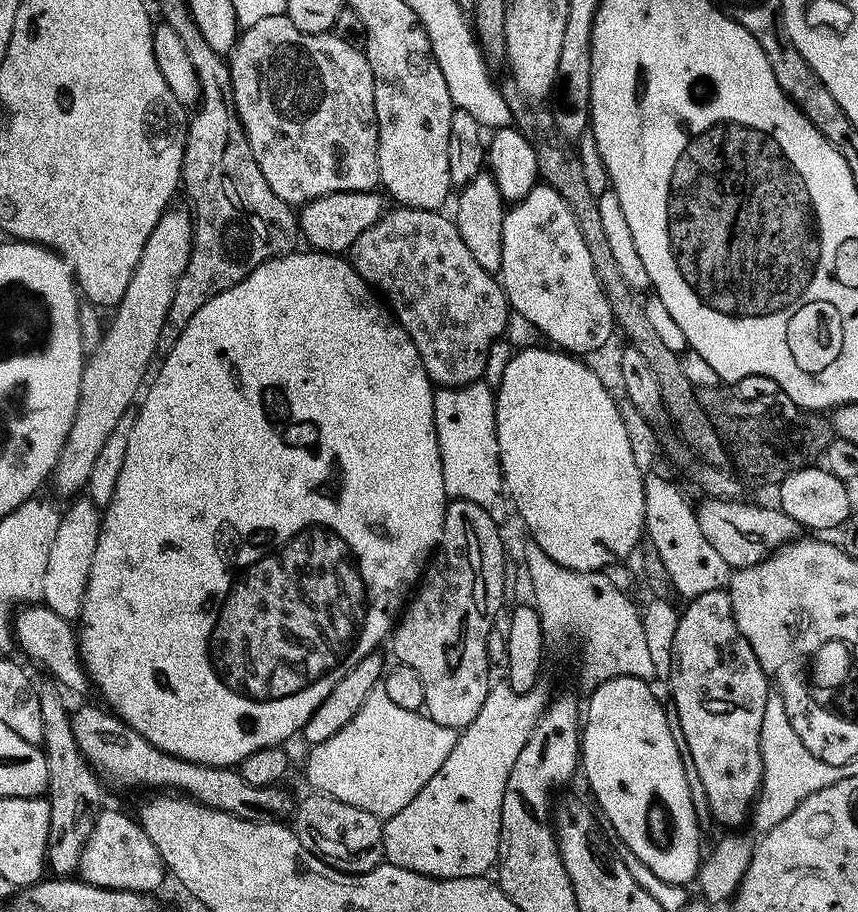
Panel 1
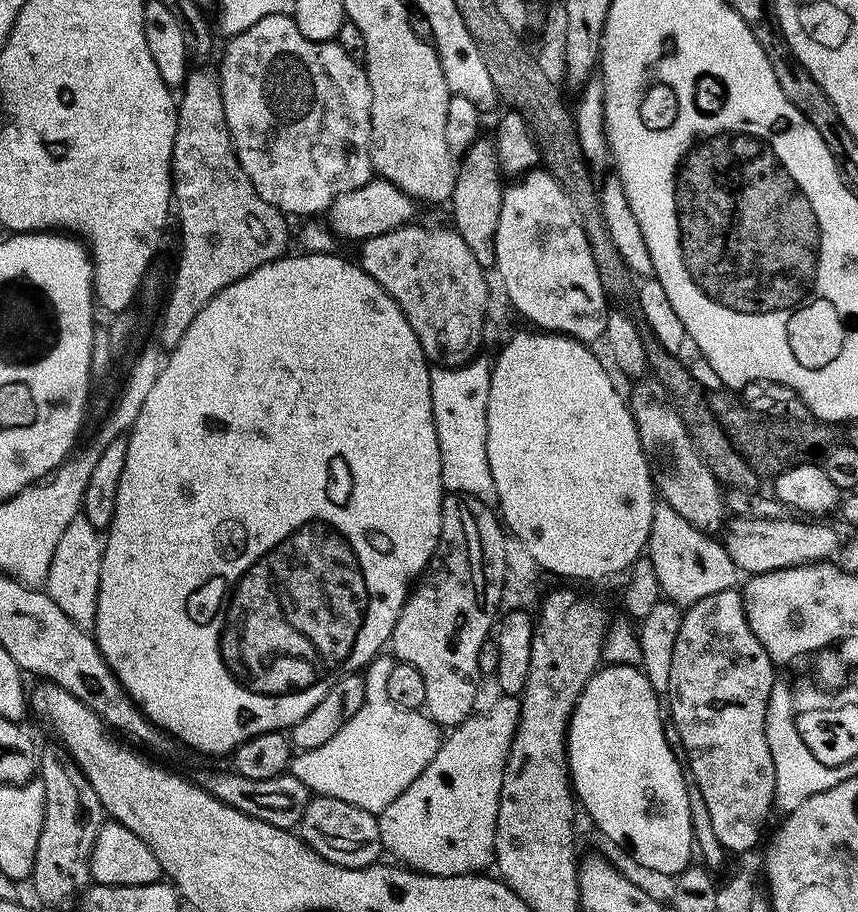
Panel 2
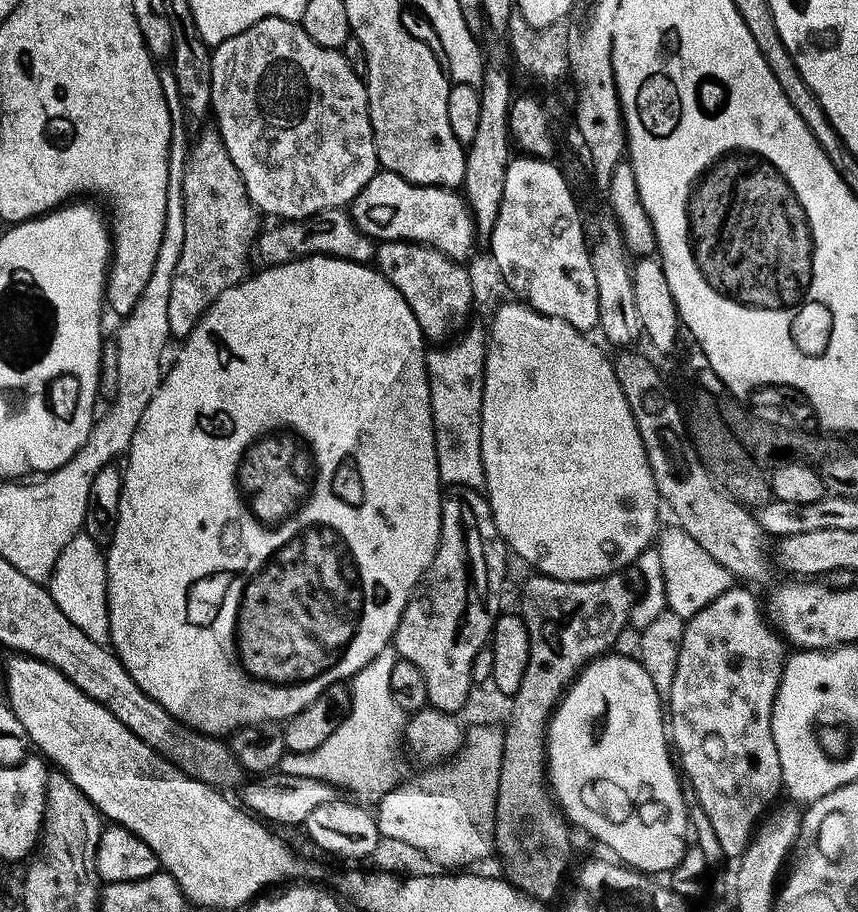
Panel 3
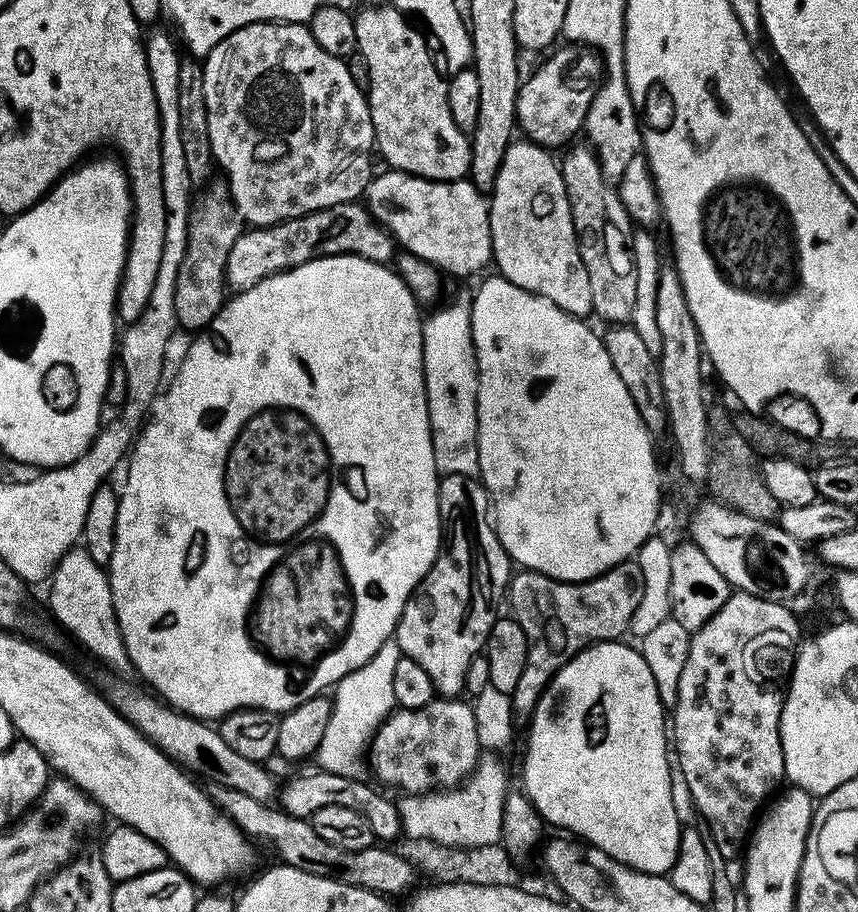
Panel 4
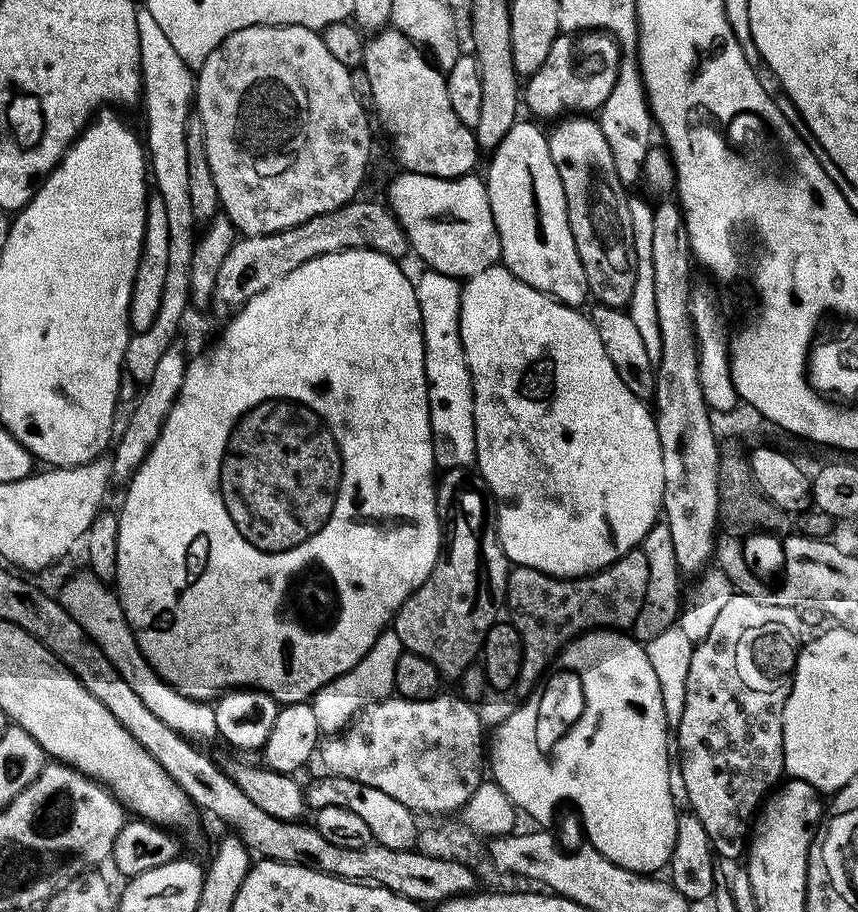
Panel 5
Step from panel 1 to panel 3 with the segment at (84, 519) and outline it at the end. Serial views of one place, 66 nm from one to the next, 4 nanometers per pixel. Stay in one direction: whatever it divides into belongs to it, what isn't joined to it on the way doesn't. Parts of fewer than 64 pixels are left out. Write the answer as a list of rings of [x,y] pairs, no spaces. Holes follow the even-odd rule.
[[[81,530],[66,542],[66,546],[62,546],[58,562],[46,581],[58,610],[62,610],[62,614],[66,614],[66,618],[86,634],[86,638],[102,645],[109,643],[107,565],[105,549]]]

